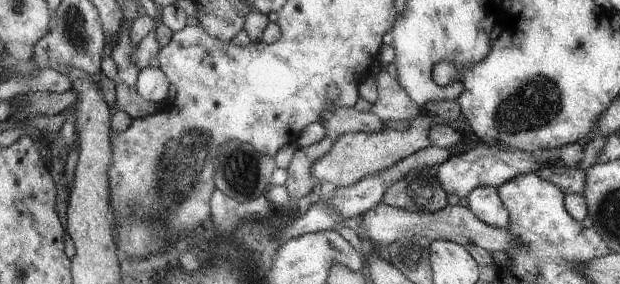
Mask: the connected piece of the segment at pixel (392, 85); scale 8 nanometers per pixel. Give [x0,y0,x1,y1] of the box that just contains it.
[370,67,423,122]

